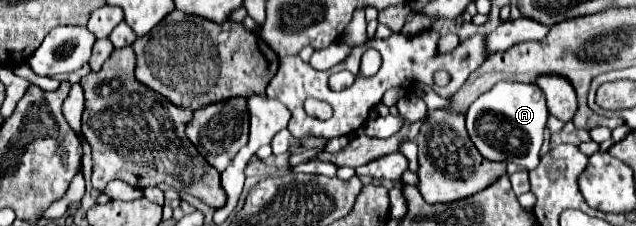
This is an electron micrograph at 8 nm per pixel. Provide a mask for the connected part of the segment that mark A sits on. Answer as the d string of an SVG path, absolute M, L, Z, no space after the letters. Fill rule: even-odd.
M500 82L490 92L478 96L466 114L466 128L480 150L480 154L488 160L506 160L514 162L526 170L534 170L540 162L540 146L542 146L542 132L548 120L548 106L542 90L534 84L522 82ZM484 114L498 114L500 120L480 120Z

